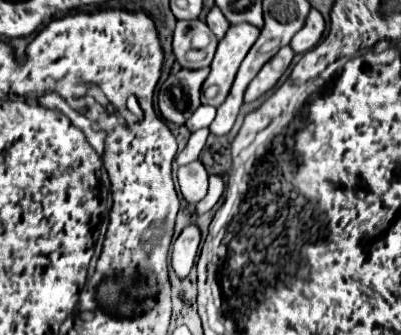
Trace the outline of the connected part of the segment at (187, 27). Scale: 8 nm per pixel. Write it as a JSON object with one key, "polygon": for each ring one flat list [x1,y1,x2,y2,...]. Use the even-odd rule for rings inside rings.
{"polygon":[[181,20,177,22,177,28,175,28,175,34,173,34,173,52,177,56,177,62,183,66,183,68,203,68,203,66,209,66,211,64,211,58,213,58,213,52,217,46,217,38,215,34,209,30,209,26,201,20],[195,36,207,36,207,40,211,40,213,44,205,46,203,52,205,52,205,58,199,60,199,62,191,62,187,60,187,52,193,50,193,38]]}

